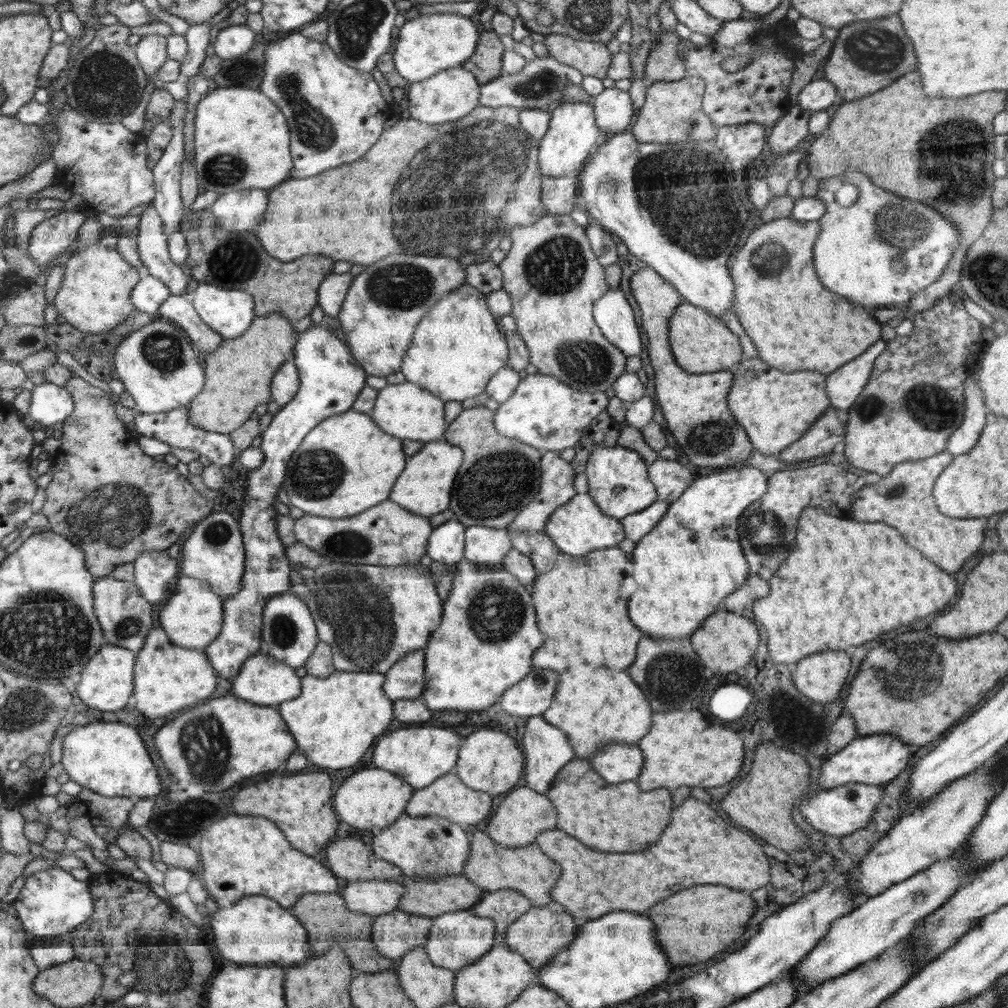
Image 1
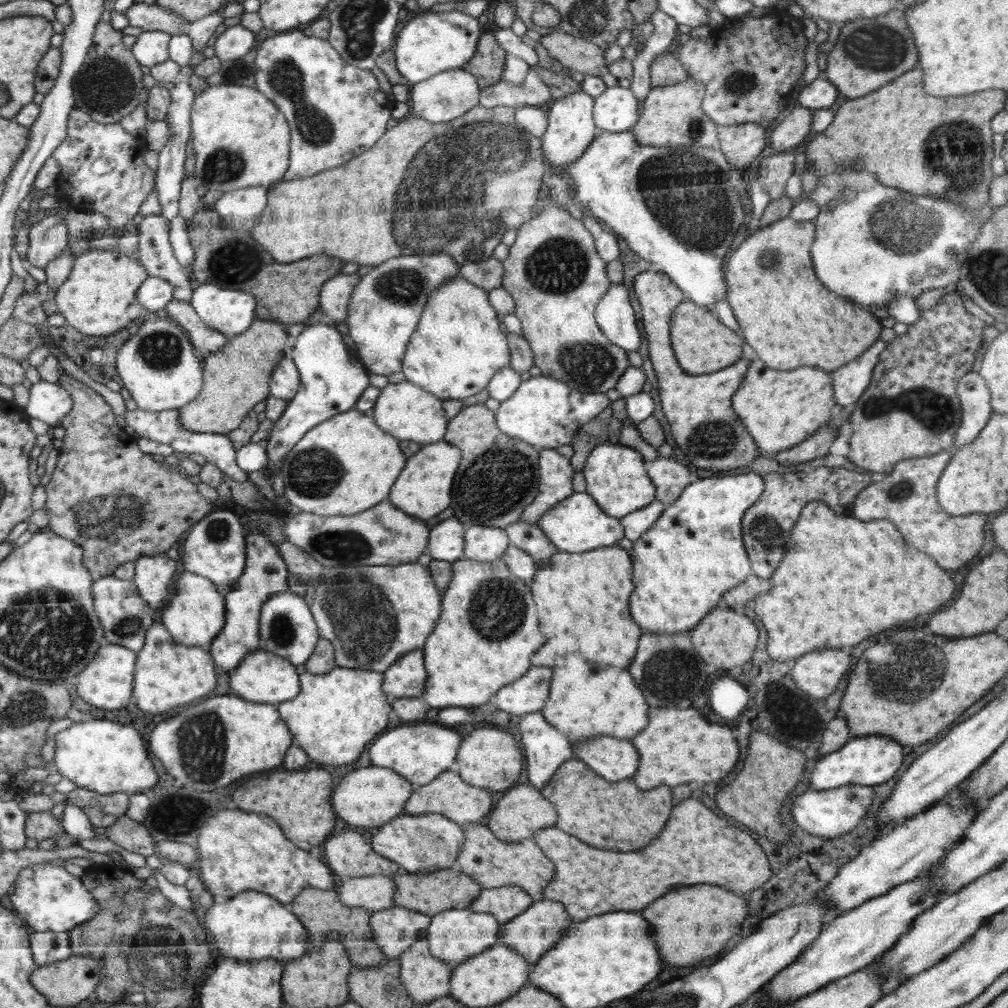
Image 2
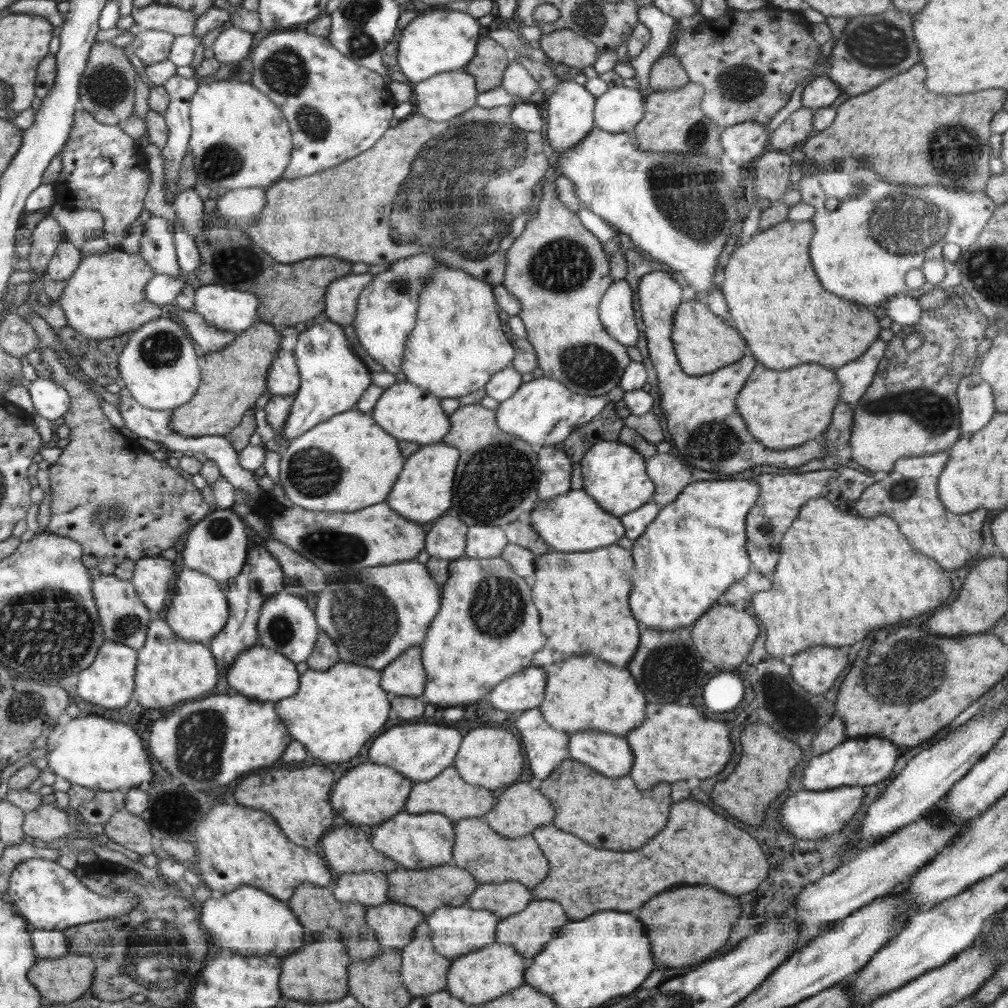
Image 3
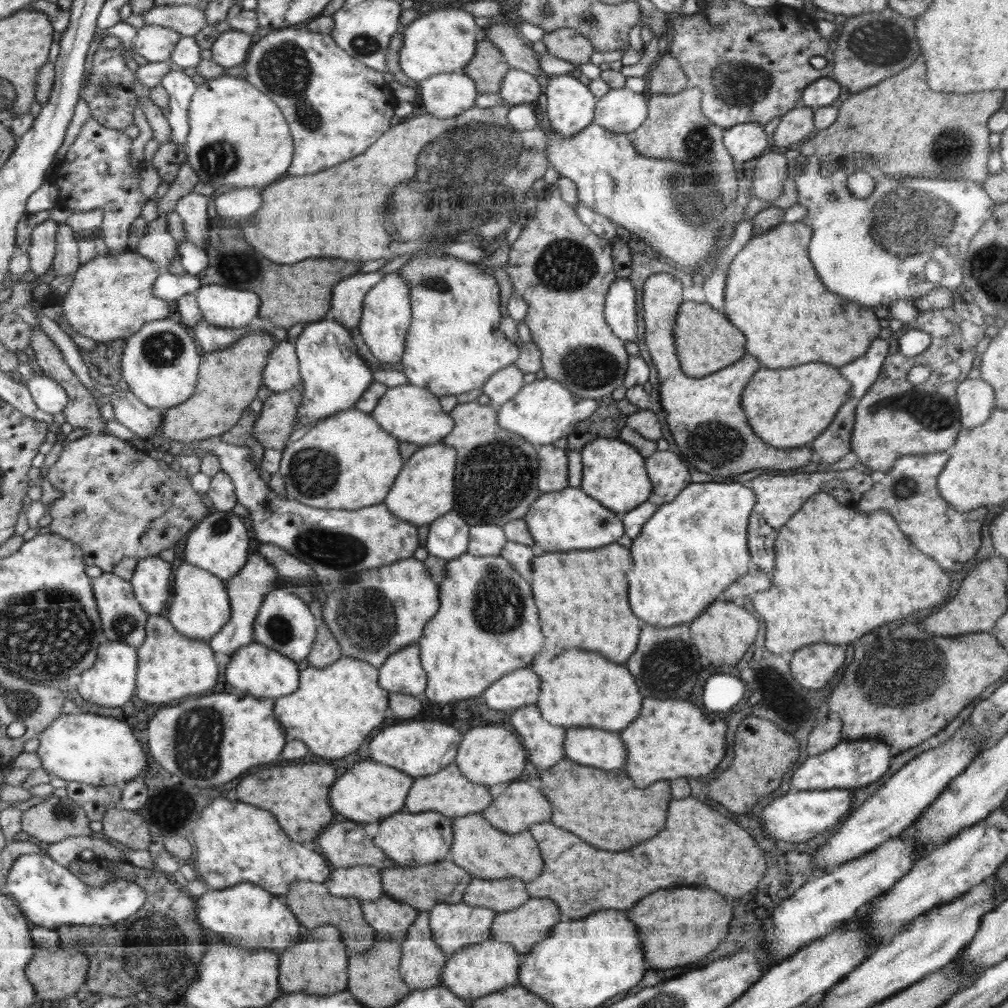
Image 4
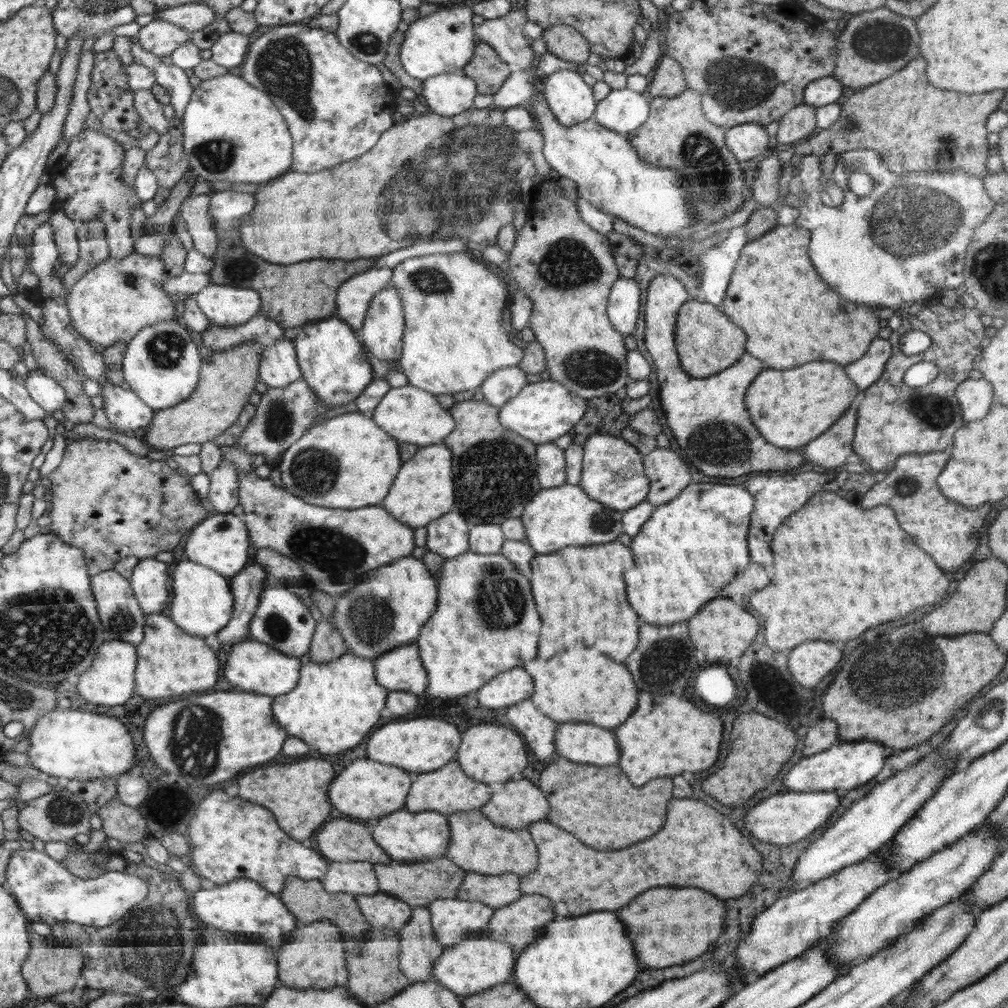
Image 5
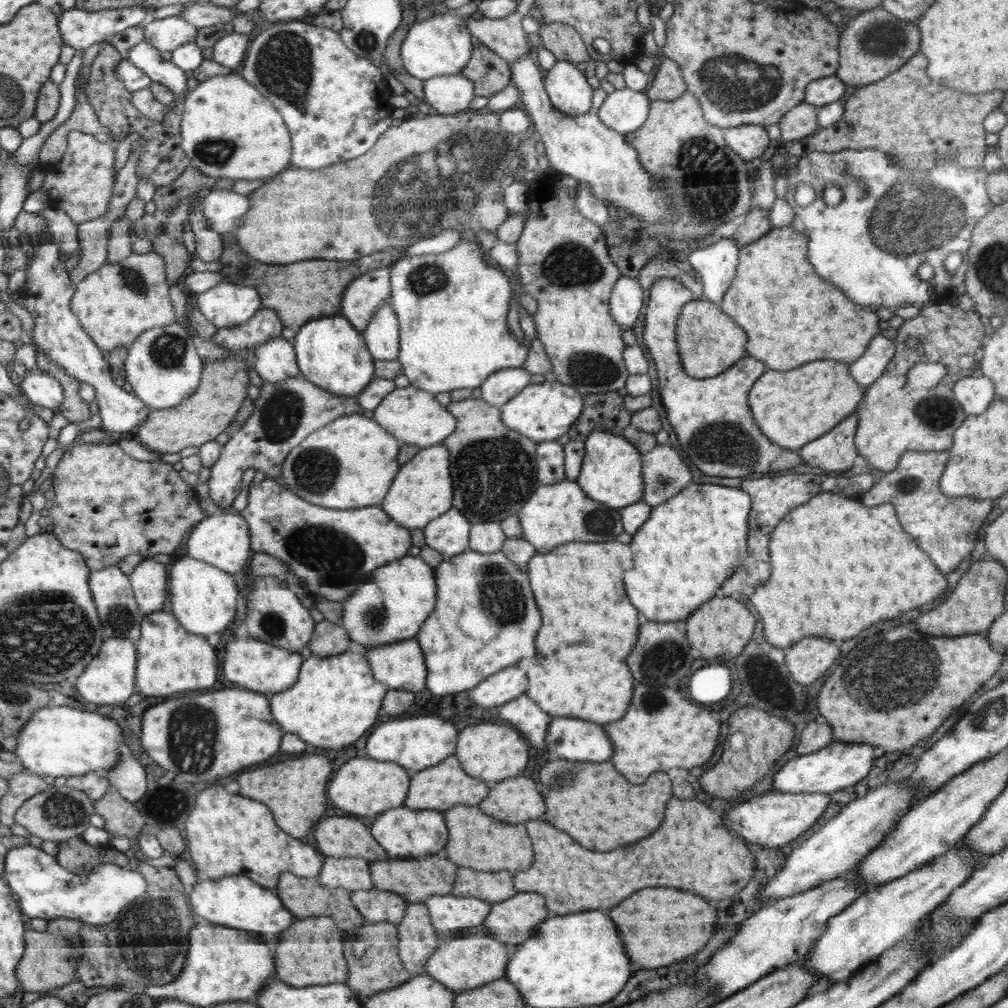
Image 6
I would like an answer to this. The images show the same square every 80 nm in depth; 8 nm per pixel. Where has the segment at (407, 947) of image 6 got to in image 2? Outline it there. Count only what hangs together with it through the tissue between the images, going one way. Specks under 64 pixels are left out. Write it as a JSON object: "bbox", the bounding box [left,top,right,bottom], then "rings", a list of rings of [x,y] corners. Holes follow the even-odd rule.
{"bbox":[398,930,453,1004],"rings":[[[426,930],[398,958],[401,963],[400,983],[406,987],[415,1004],[429,1003],[451,994],[453,967],[430,954]]]}

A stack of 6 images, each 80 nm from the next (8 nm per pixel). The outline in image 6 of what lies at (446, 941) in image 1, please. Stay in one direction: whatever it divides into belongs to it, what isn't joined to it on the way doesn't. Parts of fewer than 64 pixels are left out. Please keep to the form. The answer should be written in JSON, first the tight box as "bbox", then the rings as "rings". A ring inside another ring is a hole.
{"bbox":[425,895,491,940],"rings":[[[434,895],[425,900],[431,923],[439,940],[448,940],[462,928],[480,926],[488,916],[491,904],[473,896]]]}

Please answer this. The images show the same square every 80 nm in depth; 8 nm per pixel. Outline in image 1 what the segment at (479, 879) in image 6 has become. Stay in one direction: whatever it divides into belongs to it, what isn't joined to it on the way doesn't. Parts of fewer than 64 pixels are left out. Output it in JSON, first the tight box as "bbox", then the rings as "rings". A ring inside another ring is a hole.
{"bbox":[472,889,531,944],"rings":[[[500,889],[487,892],[472,908],[476,916],[491,918],[495,924],[495,944],[505,944],[507,928],[528,912],[531,902],[517,890]]]}

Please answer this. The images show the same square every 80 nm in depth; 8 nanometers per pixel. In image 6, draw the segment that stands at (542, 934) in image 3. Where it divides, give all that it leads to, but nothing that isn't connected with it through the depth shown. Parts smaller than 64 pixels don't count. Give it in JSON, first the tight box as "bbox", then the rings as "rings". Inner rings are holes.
{"bbox":[483,892,549,945],"rings":[[[517,892],[514,896],[491,905],[483,925],[491,930],[491,936],[508,945],[520,945],[528,940],[542,920],[549,916],[545,898],[537,892]]]}

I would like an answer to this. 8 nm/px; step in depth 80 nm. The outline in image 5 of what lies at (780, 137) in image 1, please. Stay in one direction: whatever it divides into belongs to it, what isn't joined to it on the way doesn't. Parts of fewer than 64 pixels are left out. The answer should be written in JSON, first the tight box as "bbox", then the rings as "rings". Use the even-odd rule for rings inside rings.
{"bbox":[777,103,816,144],"rings":[[[804,103],[789,110],[778,122],[777,142],[794,144],[815,134],[815,110],[816,107]]]}

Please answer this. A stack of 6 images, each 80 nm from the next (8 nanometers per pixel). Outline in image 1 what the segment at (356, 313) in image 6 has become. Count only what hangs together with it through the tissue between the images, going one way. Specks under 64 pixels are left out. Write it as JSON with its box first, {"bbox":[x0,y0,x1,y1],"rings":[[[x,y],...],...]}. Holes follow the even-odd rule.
{"bbox":[318,272,356,318],"rings":[[[348,272],[346,274],[333,274],[326,278],[326,284],[320,286],[320,298],[318,304],[323,308],[325,316],[337,318],[346,293],[352,284],[356,274]]]}

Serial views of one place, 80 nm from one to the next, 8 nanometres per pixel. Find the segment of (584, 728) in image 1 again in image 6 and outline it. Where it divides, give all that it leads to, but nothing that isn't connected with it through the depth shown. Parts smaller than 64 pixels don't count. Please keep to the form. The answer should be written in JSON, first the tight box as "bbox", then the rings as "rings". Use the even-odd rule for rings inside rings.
{"bbox":[518,644,634,726],"rings":[[[576,644],[560,648],[552,658],[524,658],[518,668],[526,668],[528,688],[525,694],[551,716],[568,716],[592,721],[603,726],[620,720],[632,698],[634,682],[630,668],[612,658],[606,650],[596,650],[592,644]]]}

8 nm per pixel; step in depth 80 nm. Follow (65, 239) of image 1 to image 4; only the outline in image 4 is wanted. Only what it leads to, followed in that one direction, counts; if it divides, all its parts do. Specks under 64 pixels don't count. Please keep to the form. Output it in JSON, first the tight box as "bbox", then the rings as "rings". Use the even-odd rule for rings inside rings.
{"bbox":[28,218,59,276],"rings":[[[49,218],[29,231],[31,235],[31,245],[28,251],[29,271],[36,276],[44,275],[53,264],[57,254],[57,228],[59,226],[57,221]]]}

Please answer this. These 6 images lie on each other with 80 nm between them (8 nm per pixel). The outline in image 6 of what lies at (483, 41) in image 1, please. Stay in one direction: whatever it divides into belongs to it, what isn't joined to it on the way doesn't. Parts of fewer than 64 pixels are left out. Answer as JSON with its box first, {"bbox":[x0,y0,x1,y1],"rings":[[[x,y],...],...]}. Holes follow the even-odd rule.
{"bbox":[460,44,511,96],"rings":[[[482,44],[473,48],[470,61],[460,74],[473,82],[475,96],[492,96],[493,94],[499,93],[511,82],[509,63],[492,52],[486,45]]]}

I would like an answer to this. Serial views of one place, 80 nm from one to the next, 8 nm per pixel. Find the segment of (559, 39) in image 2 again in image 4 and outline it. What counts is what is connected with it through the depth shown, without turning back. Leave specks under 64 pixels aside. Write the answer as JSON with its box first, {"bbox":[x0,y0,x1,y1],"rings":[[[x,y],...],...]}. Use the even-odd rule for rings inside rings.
{"bbox":[542,28,595,67],"rings":[[[572,28],[548,32],[542,38],[542,42],[546,46],[547,53],[577,67],[590,63],[590,57],[595,52],[590,40]]]}

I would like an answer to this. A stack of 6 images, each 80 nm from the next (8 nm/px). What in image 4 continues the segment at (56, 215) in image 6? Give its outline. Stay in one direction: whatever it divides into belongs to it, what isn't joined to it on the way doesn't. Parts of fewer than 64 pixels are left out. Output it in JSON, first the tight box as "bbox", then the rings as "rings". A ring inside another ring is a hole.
{"bbox":[53,224,81,277],"rings":[[[61,224],[57,228],[57,254],[53,260],[53,267],[58,277],[74,275],[81,266],[79,244],[73,234],[73,228],[67,224]]]}

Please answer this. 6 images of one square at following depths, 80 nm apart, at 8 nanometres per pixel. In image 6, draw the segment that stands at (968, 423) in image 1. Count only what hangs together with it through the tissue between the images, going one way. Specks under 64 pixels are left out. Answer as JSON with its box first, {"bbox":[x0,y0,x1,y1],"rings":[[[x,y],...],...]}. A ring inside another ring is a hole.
{"bbox":[953,375,996,416],"rings":[[[970,375],[958,380],[953,386],[953,393],[968,416],[982,414],[996,398],[993,380],[984,375],[978,377]]]}

